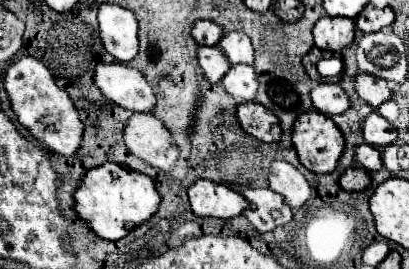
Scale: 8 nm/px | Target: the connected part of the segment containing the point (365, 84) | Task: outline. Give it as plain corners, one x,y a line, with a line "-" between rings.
359,72
355,76
355,92
357,92
359,100
363,100
365,104
369,104
373,108
381,106
385,100
391,98
391,90
387,88
387,82
377,76
365,74
365,72

